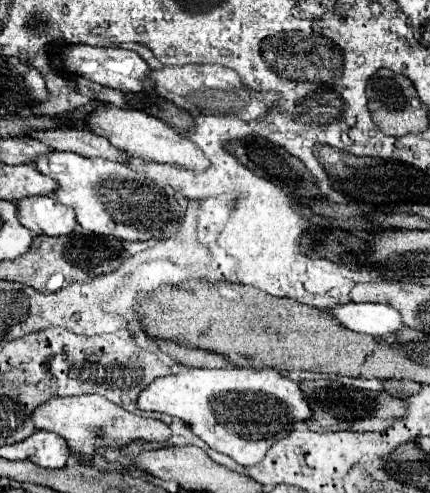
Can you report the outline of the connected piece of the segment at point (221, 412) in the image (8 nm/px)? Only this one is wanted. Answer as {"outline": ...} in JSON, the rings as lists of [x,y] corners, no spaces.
{"outline":[[[194,368],[156,378],[140,392],[136,406],[140,410],[154,410],[180,418],[212,450],[228,454],[242,466],[254,466],[276,440],[292,430],[292,424],[312,416],[312,410],[296,384],[298,382],[288,380],[272,368]]]}

